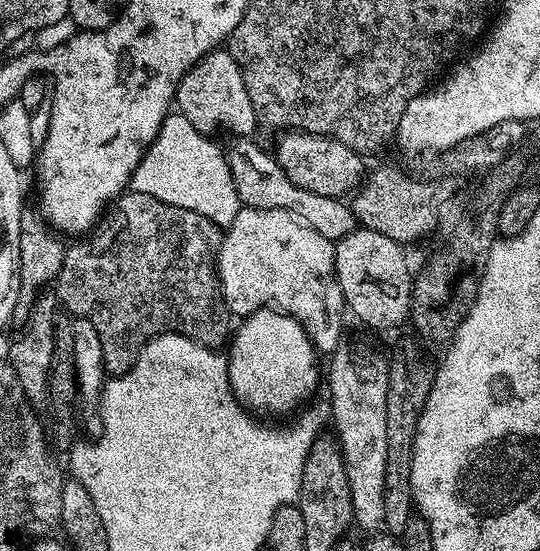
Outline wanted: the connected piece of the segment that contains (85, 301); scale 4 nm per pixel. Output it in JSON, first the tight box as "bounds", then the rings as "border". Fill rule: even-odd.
{"bounds":[53,190,230,373],"border":[[[127,190],[115,197],[89,234],[76,239],[72,243],[75,245],[66,249],[60,274],[53,283],[53,292],[58,303],[72,312],[72,317],[88,319],[96,328],[108,373],[127,372],[135,365],[139,351],[152,338],[166,332],[199,336],[199,340],[207,340],[210,348],[219,350],[229,340],[227,318],[230,312],[211,312],[211,298],[205,296],[205,288],[193,286],[193,244],[211,244],[201,250],[209,252],[220,248],[223,237],[220,225],[193,210],[149,198],[149,194]]]}

